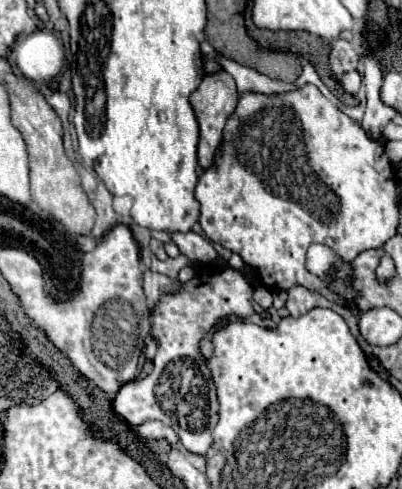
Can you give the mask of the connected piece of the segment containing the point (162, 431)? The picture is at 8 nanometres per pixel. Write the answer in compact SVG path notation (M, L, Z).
M146 420L146 422L138 424L138 426L136 426L136 432L138 432L142 438L146 438L146 440L166 440L166 442L170 442L172 446L178 442L176 432L174 432L170 426L158 422L158 420Z

